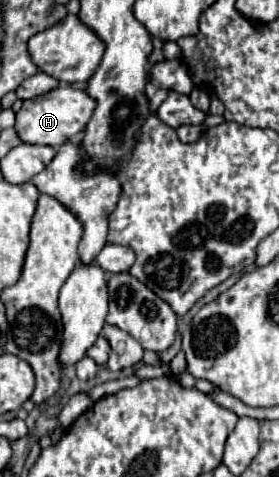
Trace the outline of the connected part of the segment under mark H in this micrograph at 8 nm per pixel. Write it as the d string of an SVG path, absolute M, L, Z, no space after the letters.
M60 84L56 90L42 94L38 98L26 100L22 108L16 112L16 132L18 138L26 144L42 144L42 146L62 146L72 138L74 134L80 134L84 126L88 124L92 112L96 108L96 102L80 88L74 88L70 84Z

